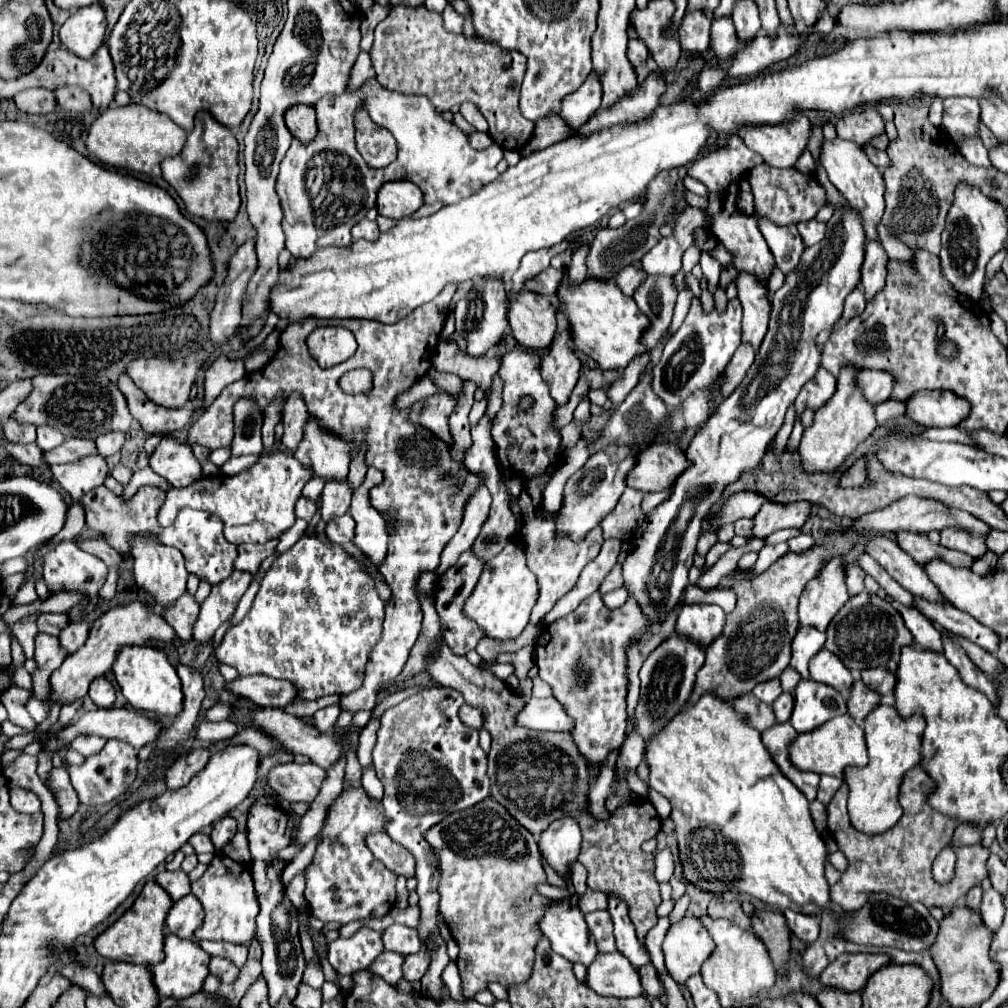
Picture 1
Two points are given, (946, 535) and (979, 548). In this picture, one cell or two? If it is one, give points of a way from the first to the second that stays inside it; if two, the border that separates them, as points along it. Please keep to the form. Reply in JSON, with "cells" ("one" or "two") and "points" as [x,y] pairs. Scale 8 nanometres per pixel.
{"cells":"one","points":[[963,542]]}

